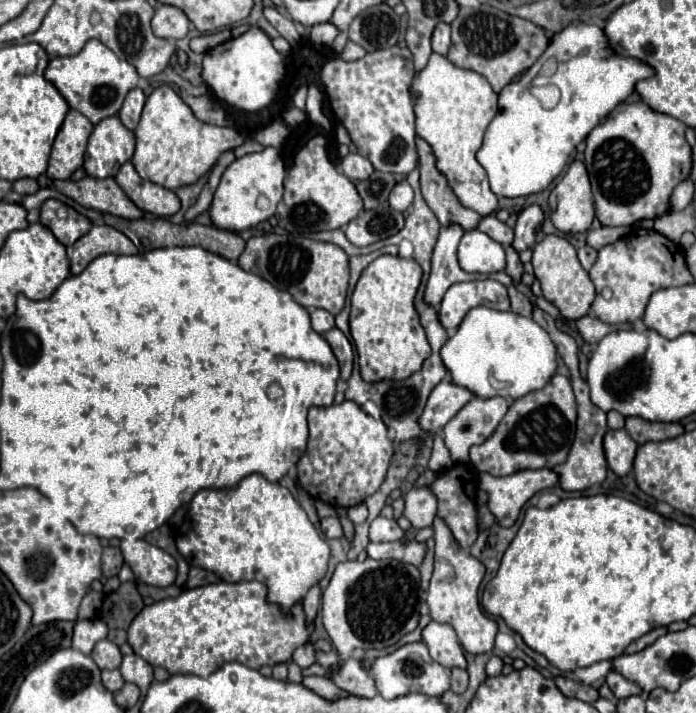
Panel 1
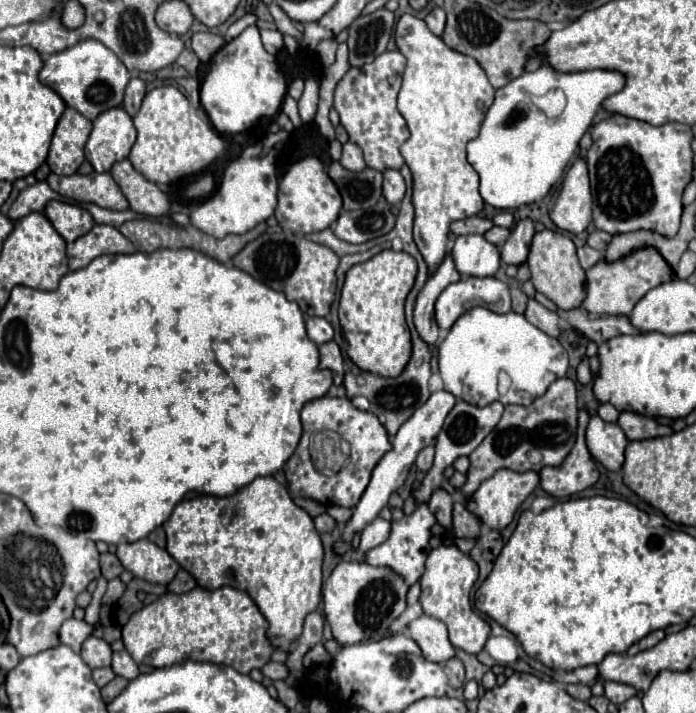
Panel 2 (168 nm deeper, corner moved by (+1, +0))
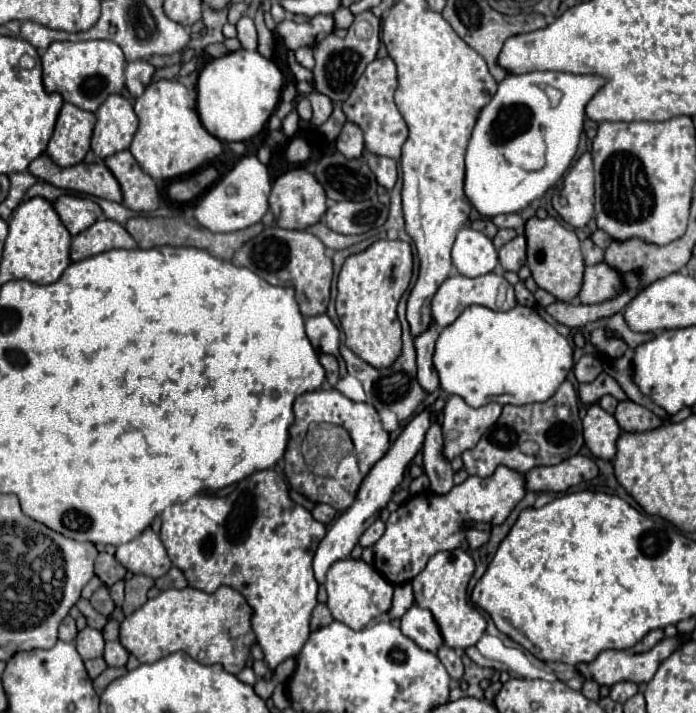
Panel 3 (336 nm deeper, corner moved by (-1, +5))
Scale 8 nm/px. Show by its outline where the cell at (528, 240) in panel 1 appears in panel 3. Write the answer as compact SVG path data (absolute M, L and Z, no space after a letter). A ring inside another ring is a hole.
M518 235L516 239L508 241L498 251L498 261L504 271L518 271L526 261L526 239L524 235Z

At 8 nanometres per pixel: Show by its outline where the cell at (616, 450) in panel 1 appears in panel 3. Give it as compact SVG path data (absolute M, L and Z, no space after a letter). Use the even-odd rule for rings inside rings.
M590 405L586 417L582 419L584 443L594 457L612 459L616 455L616 439L620 437L620 427L614 415L606 413L600 405Z

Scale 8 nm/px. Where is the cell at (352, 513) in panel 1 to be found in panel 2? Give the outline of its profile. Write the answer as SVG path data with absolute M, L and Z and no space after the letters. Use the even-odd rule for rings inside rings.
M328 506L326 512L328 512L328 514L330 514L338 524L348 522L350 516L352 516L352 510L350 510L350 508L340 508L340 506Z

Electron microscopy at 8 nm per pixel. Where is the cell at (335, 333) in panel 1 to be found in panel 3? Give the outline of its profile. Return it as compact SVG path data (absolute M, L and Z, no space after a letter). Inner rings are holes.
M320 355L320 363L326 369L326 381L334 387L338 383L338 361L332 355Z

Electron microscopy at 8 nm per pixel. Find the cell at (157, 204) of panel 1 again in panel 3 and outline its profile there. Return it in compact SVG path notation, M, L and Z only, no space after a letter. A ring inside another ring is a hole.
M130 151L114 153L114 155L106 157L104 161L122 187L122 195L124 195L122 205L124 207L128 207L132 211L142 211L142 213L158 209L158 203L160 203L158 189L156 189L152 177L146 175L138 167L138 163Z

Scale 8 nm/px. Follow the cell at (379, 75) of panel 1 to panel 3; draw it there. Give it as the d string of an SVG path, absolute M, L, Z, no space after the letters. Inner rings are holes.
M382 57L372 61L366 71L362 73L362 77L358 79L358 83L354 85L354 91L350 93L350 97L346 99L346 103L342 103L342 111L346 113L346 117L352 123L358 123L364 131L364 145L370 153L376 155L384 155L390 157L394 161L400 159L400 149L406 141L406 123L394 103L394 91L396 91L398 83L396 83L396 67L394 61L390 57Z

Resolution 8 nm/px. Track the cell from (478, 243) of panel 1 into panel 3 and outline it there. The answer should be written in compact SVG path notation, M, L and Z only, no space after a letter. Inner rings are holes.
M464 227L454 241L452 263L464 277L486 275L496 267L498 251L492 239L472 227Z

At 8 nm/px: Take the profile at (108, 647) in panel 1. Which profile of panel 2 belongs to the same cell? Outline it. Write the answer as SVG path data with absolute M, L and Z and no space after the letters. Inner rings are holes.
M90 636L82 644L82 658L90 668L104 668L112 664L112 648L106 640Z

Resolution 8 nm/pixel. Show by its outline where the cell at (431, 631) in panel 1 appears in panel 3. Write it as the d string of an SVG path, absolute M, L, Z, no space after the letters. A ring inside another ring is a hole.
M412 605L400 619L400 631L410 637L418 647L436 653L442 645L442 635L438 631L438 625L434 623L434 617L430 611Z

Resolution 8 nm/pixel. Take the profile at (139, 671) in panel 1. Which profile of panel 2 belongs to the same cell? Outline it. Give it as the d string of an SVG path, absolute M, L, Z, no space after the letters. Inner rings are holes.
M122 650L122 652L114 652L114 658L112 658L112 670L126 678L126 680L134 680L136 676L140 676L140 670L138 670L138 664L132 660L132 656Z

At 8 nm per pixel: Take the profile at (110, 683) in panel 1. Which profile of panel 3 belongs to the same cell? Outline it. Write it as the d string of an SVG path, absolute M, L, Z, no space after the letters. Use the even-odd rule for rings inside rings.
M98 657L98 659L90 659L90 661L84 661L84 667L86 667L86 671L88 671L88 675L94 679L94 677L98 677L108 665L106 665L106 661L102 659L102 657Z

